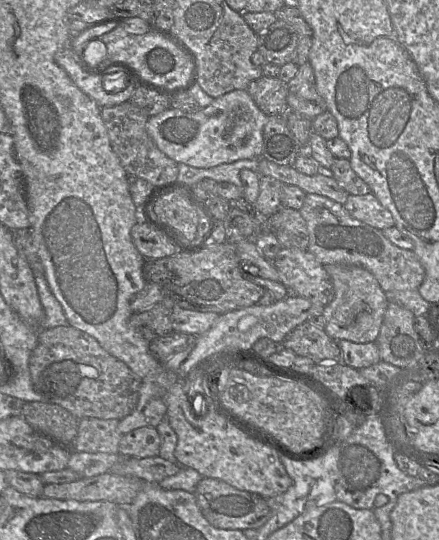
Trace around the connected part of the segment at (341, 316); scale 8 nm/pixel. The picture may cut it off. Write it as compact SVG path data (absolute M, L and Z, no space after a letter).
M326 264L324 267L334 288L334 298L323 310L325 332L336 341L374 342L388 306L386 293L379 282L371 272L360 266Z

